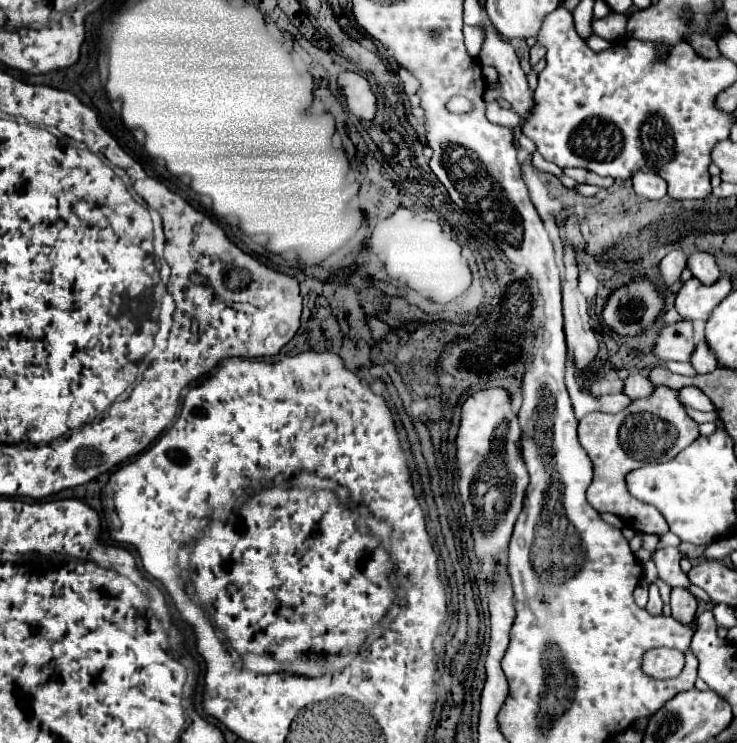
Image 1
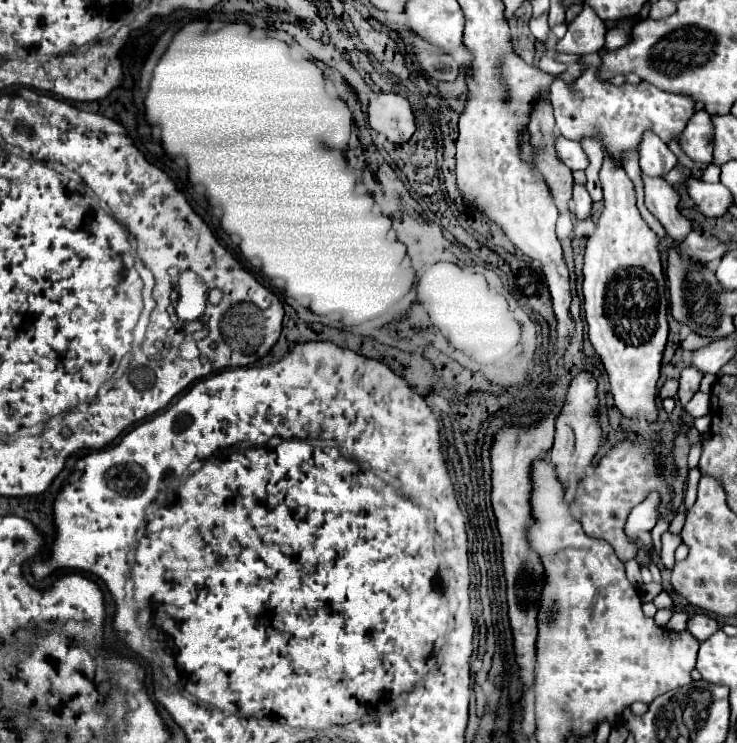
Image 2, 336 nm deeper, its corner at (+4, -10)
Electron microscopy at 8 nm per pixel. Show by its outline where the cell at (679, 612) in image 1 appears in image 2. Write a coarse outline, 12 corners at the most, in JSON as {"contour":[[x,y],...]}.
{"contour":[[692,613],[688,631],[702,643],[718,631],[716,619]]}

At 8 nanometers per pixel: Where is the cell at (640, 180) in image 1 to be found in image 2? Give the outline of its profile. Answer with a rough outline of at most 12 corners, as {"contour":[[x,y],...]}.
{"contour":[[654,133],[640,143],[640,169],[664,177],[676,155]]}

